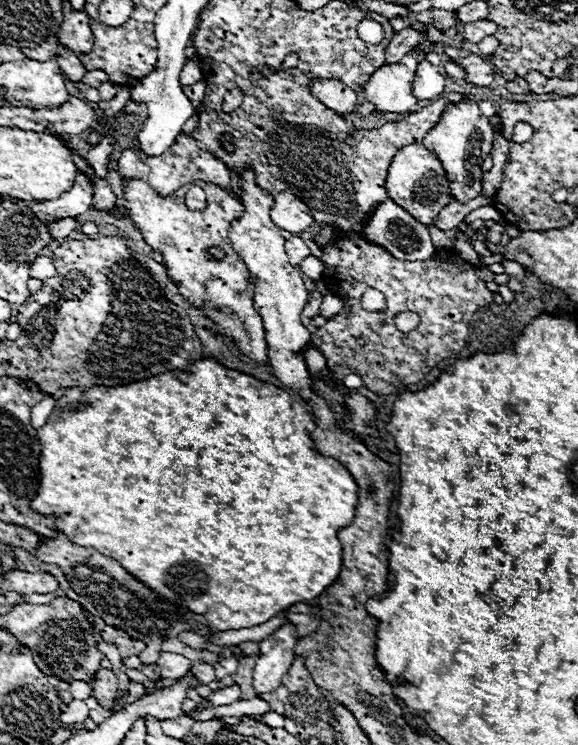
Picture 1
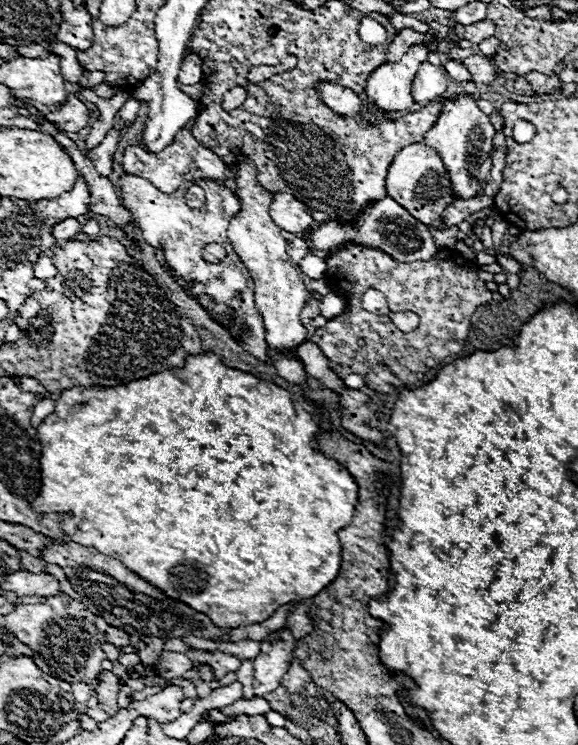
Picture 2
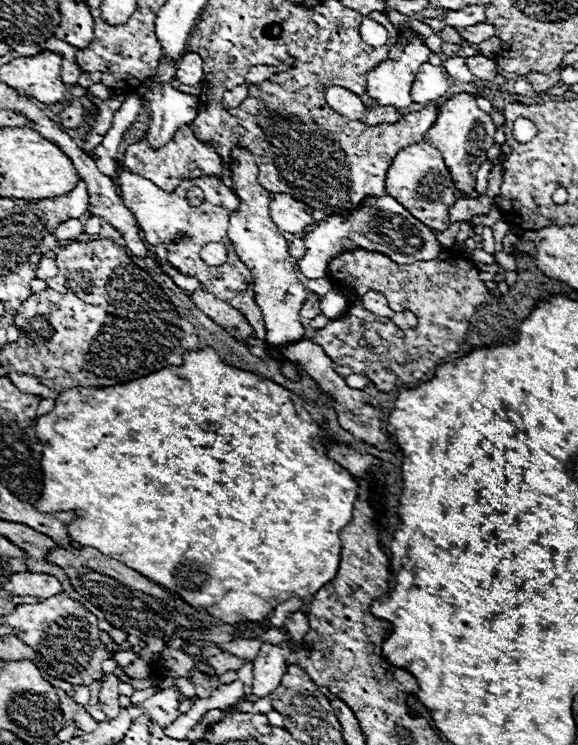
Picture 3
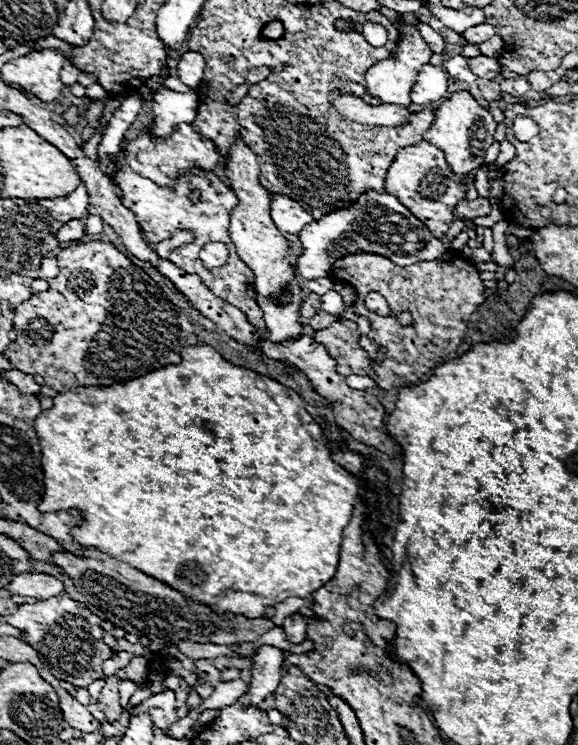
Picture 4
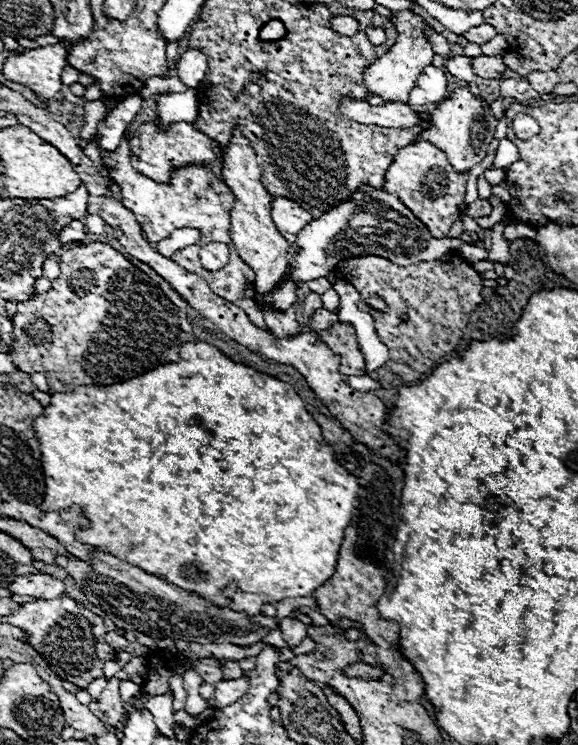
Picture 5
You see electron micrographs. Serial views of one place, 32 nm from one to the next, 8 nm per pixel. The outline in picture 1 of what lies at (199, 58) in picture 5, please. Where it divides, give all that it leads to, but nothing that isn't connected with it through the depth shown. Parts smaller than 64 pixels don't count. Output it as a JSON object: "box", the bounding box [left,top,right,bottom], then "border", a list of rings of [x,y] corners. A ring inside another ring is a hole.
{"box":[180,58,202,86],"border":[[[194,58],[186,60],[184,70],[180,72],[180,84],[182,86],[190,86],[190,84],[194,84],[198,80],[202,80],[202,70],[198,66],[198,60],[194,60]]]}

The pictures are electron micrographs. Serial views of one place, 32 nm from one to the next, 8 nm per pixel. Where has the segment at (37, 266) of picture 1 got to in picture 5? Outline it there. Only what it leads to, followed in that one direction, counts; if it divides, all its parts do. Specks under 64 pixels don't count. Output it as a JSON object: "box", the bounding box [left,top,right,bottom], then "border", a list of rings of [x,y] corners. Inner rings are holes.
{"box":[42,258,60,280],"border":[[[46,258],[44,264],[42,264],[42,276],[48,278],[48,280],[58,278],[58,276],[60,276],[60,266],[58,266],[58,262],[52,260],[52,258]]]}

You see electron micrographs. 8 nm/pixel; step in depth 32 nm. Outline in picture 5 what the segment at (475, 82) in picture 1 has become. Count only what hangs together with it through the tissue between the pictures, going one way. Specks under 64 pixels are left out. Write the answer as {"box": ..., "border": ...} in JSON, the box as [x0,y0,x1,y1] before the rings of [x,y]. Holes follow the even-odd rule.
{"box":[472,56,506,78],"border":[[[478,56],[472,58],[472,70],[480,78],[500,78],[500,74],[506,70],[502,64],[502,56]]]}

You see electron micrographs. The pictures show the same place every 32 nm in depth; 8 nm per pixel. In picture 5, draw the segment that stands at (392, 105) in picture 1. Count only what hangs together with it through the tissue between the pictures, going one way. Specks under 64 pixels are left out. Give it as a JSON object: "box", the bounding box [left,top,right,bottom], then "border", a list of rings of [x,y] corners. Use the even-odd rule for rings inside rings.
{"box":[364,10,434,104],"border":[[[410,10],[394,12],[392,24],[396,26],[398,38],[386,56],[378,58],[372,66],[368,66],[364,70],[364,82],[368,86],[368,92],[374,96],[380,96],[384,102],[408,104],[408,94],[410,94],[412,86],[416,84],[416,78],[424,70],[424,66],[428,66],[432,62],[434,50],[422,32],[422,26],[426,26],[426,22],[418,14],[414,14]]]}

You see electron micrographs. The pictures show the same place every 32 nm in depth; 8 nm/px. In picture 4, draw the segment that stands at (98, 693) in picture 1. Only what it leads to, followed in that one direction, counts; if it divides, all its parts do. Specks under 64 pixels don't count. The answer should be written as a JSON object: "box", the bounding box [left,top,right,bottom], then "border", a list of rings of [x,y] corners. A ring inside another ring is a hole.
{"box":[98,676,124,722],"border":[[[110,676],[104,678],[104,688],[100,692],[100,700],[98,700],[98,708],[106,714],[106,722],[112,722],[120,716],[120,712],[124,710],[120,706],[120,694],[118,694],[118,678]]]}

